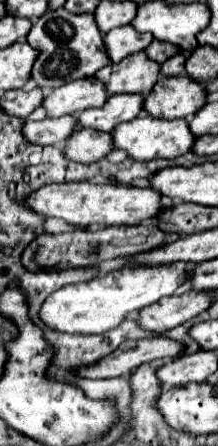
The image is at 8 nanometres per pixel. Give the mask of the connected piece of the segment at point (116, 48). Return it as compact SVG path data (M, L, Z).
M125 25L125 27L117 27L113 31L109 31L105 37L105 47L109 53L111 63L121 61L123 57L143 51L147 49L147 45L153 41L151 33L139 33L133 29L133 25Z

